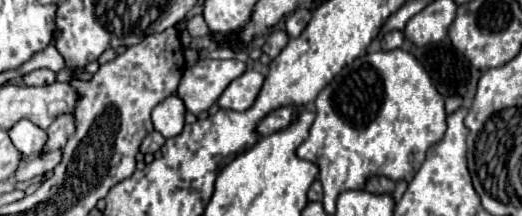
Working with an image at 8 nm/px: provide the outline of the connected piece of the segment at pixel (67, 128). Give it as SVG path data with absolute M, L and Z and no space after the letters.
M63 114L59 116L49 128L47 128L47 144L43 148L45 152L51 150L59 150L61 144L67 144L69 136L75 132L75 124L73 124L73 114Z

